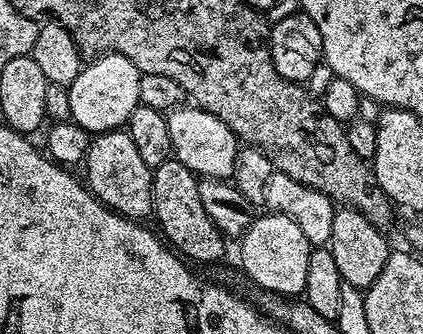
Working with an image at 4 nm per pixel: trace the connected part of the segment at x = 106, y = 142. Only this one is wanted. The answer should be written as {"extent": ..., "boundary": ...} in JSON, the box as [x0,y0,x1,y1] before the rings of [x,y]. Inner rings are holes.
{"extent":[82,131,153,222],"boundary":[[[128,131],[95,133],[88,141],[88,153],[84,155],[82,171],[88,191],[111,212],[117,212],[119,216],[137,222],[147,221],[147,216],[149,219],[153,215],[153,169],[148,168],[146,162],[142,162]]]}

